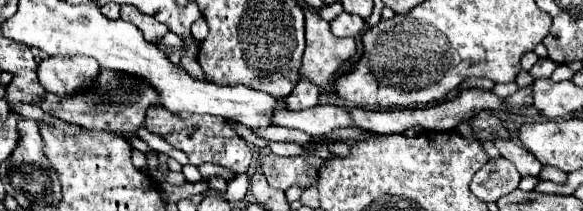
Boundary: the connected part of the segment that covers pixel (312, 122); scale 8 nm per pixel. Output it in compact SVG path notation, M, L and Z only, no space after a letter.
M316 105L314 109L306 111L278 111L274 113L274 123L280 127L304 131L315 141L335 129L356 127L344 107L332 105Z

